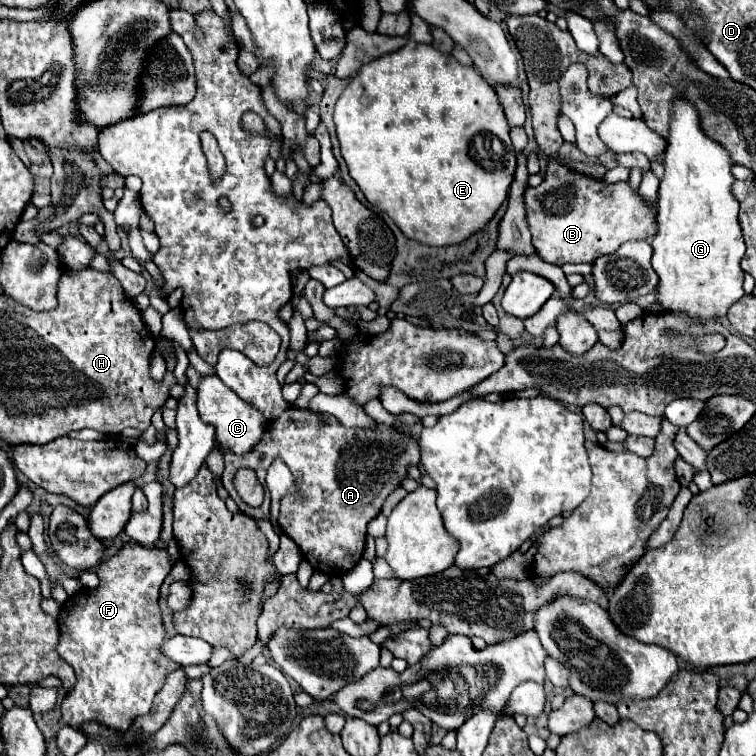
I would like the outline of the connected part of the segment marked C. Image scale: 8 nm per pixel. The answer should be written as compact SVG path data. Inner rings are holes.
M217 376L201 378L201 384L197 388L197 410L201 420L215 428L215 442L223 452L243 456L247 454L247 450L253 450L261 442L261 434L265 432L267 420L259 410L255 410L251 404L241 400L231 388L227 388Z

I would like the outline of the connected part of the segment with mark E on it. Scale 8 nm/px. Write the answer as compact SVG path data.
M407 42L401 50L391 52L383 58L377 58L377 60L365 64L359 70L359 74L355 78L351 78L349 86L339 96L339 100L335 104L333 120L335 120L337 136L341 142L341 154L345 158L345 164L349 168L351 178L361 188L365 200L371 206L381 208L397 224L397 228L411 240L417 240L417 242L427 244L427 246L461 244L471 234L485 228L487 222L495 216L495 212L501 208L501 204L507 198L507 192L509 192L509 186L511 186L513 174L515 174L515 150L513 150L513 142L509 138L509 124L507 124L505 112L501 110L501 102L497 98L497 92L475 72L473 66L463 66L455 60L455 56L441 54L439 50L435 50L429 44Z

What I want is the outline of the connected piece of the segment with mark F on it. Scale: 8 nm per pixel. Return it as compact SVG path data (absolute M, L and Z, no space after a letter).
M128 542L119 548L117 554L101 560L95 566L95 574L99 576L97 588L85 588L67 598L59 612L59 646L57 654L69 662L75 670L77 684L71 694L61 702L63 720L77 728L81 722L97 720L115 730L127 730L135 718L149 714L153 706L155 694L165 684L169 672L179 666L161 654L161 642L169 636L163 626L163 614L159 608L159 590L165 576L171 572L171 562L167 558L165 548L148 549L136 542Z

